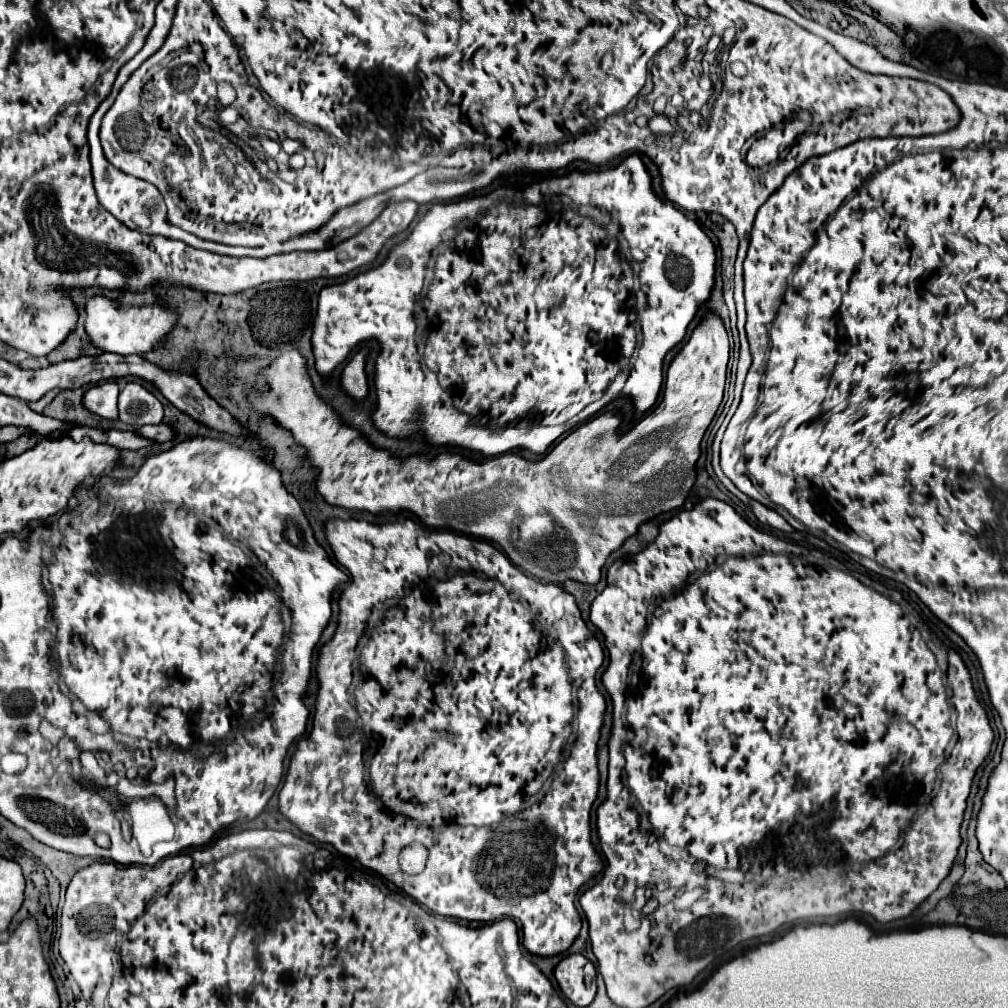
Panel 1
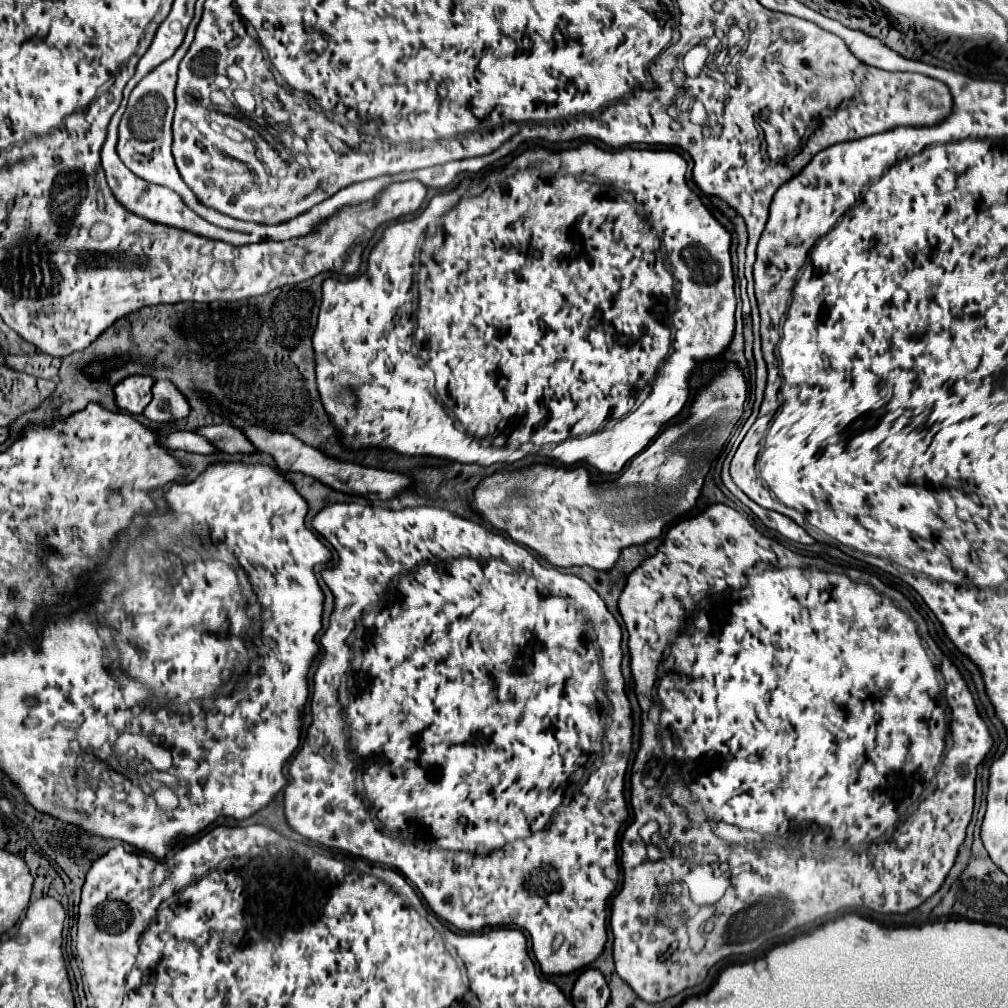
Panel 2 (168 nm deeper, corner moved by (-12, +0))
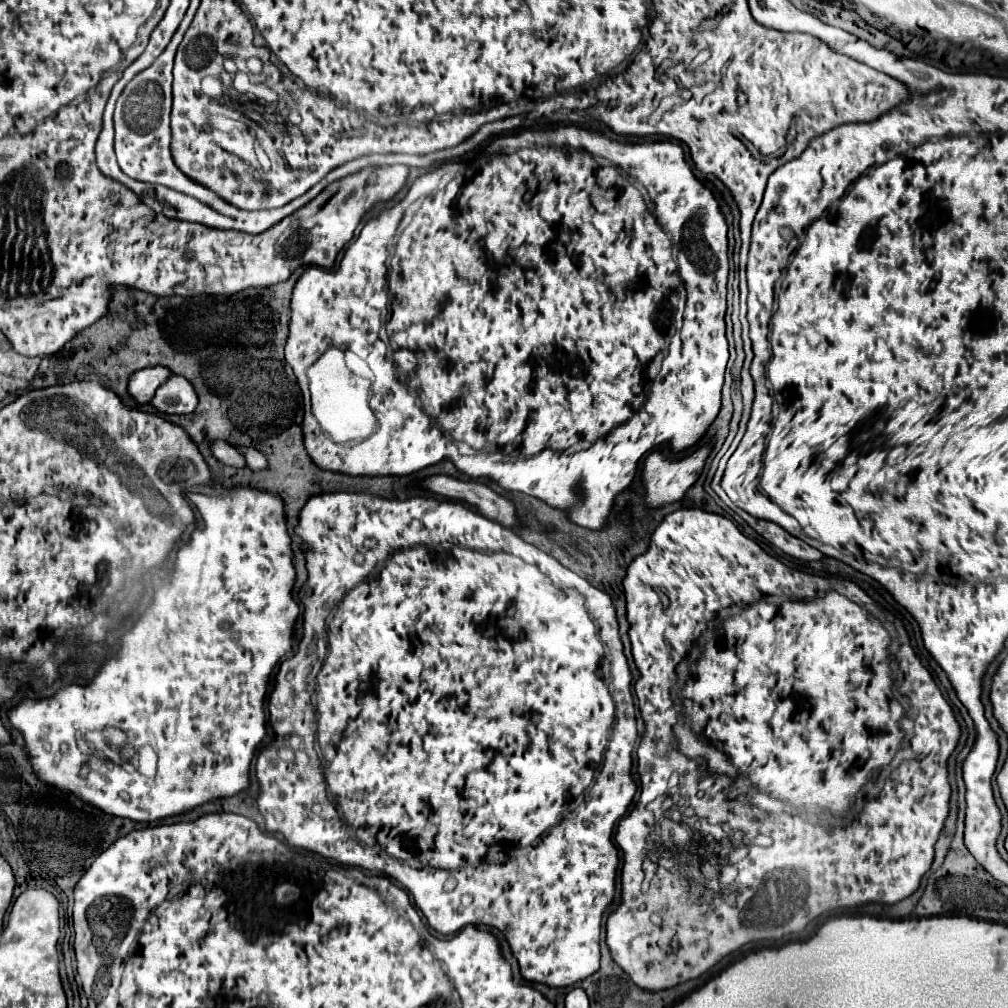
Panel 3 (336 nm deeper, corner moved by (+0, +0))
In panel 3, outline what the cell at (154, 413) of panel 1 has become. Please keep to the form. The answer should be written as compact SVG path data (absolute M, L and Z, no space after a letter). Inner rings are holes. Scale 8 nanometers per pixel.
M172 376L164 382L152 400L152 406L162 414L190 414L196 410L196 390L184 376Z

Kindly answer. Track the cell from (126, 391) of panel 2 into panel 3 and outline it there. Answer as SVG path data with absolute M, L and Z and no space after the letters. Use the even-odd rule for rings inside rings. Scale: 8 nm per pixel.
M152 366L152 368L136 370L130 378L128 390L130 390L130 394L134 396L134 400L138 404L146 404L156 394L156 388L160 384L164 384L170 376L172 376L172 372L164 366Z

